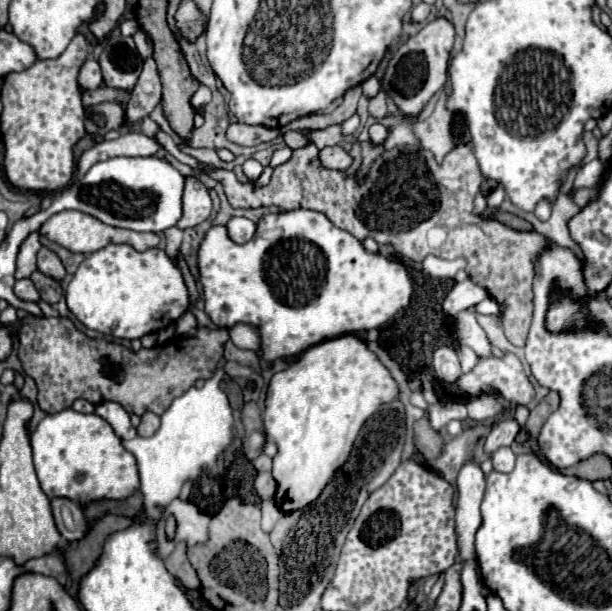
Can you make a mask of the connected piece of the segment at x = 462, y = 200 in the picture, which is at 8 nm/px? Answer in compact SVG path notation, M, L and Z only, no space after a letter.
M159 131L156 139L161 143L165 150L179 162L184 162L192 168L204 170L208 176L214 180L222 182L224 192L228 196L228 202L232 206L278 206L282 210L296 210L296 208L308 208L316 210L328 216L328 220L342 228L348 230L352 236L358 240L364 238L374 238L378 244L392 244L402 256L422 262L428 254L434 254L444 260L452 258L466 258L468 262L468 276L474 280L474 284L482 286L496 302L506 304L504 312L504 334L514 346L524 346L530 320L532 320L532 278L534 278L534 268L532 262L536 260L538 252L546 244L546 236L538 232L518 232L496 218L486 218L482 214L474 214L474 196L480 190L482 184L482 172L478 166L478 160L474 156L474 150L470 144L456 144L452 152L446 154L442 164L436 164L432 152L420 148L420 146L398 146L392 150L386 150L370 168L370 176L362 180L362 184L356 184L354 176L344 176L340 170L328 170L318 164L318 148L314 142L306 144L304 148L298 148L292 152L292 158L284 162L282 166L274 168L272 180L264 188L252 188L252 184L240 184L236 174L232 170L224 168L208 168L206 164L184 154L172 138L164 131Z

